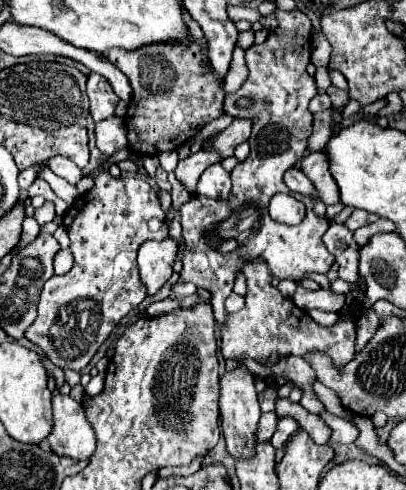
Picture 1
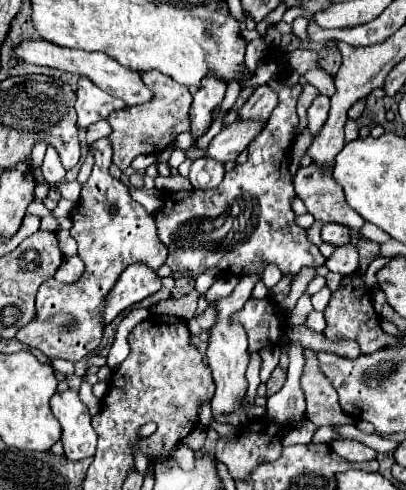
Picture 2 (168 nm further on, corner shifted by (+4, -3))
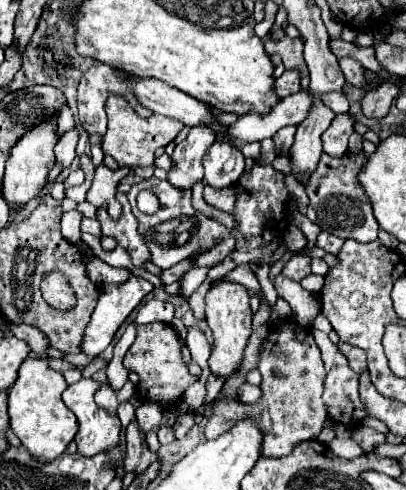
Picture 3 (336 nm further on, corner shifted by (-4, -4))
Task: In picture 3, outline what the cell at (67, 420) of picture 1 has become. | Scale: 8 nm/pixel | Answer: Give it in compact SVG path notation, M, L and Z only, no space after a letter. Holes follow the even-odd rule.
M82 378L62 394L64 404L78 418L78 434L74 436L74 442L82 456L96 456L120 440L120 420L108 416L94 402L98 386L100 384L92 378Z

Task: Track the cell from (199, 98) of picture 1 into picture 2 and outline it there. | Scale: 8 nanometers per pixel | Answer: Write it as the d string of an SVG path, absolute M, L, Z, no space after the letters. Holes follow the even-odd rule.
M142 73L142 81L156 93L156 97L148 105L138 105L138 107L128 107L122 111L112 111L106 121L112 127L112 133L108 135L110 145L112 145L112 161L118 165L120 171L128 169L130 163L144 153L158 155L166 147L170 147L176 139L178 133L188 131L188 111L192 103L192 95L188 87L172 81L170 77L164 77L162 73Z

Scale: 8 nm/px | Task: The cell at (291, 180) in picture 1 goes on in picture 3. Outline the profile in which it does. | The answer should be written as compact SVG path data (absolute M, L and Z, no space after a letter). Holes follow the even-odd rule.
M346 152L340 158L332 158L330 154L322 154L318 168L312 172L306 194L310 198L308 202L308 218L318 224L322 230L340 236L340 238L354 238L358 242L372 242L378 236L378 222L372 214L372 206L364 190L356 182L356 174L360 172L366 156L364 152Z

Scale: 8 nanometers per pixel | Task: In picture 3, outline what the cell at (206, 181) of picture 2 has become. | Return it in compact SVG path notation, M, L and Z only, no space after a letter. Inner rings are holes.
M214 142L204 160L204 182L214 188L226 188L238 182L244 172L244 156L228 142Z

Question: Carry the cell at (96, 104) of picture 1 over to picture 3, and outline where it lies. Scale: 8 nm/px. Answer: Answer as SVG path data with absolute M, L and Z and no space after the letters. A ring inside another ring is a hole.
M94 64L84 72L78 86L78 112L82 128L88 134L104 134L106 132L106 110L104 104L110 94L120 94L140 116L148 118L152 112L140 106L136 96L124 82L114 74L114 70L106 64Z

